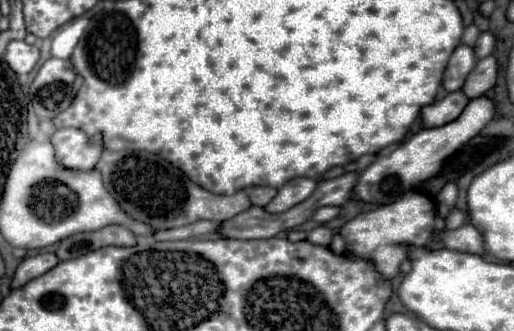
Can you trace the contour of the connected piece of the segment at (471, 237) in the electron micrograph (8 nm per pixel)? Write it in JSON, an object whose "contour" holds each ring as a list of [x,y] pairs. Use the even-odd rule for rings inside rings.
{"contour":[[[463,224],[457,230],[443,230],[441,240],[443,240],[445,248],[449,248],[449,250],[483,254],[483,236],[471,224]]]}

